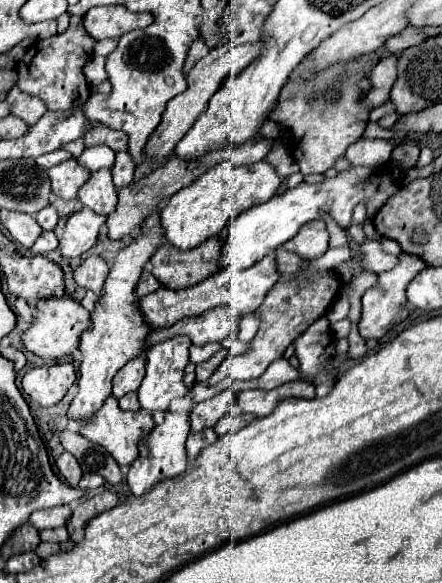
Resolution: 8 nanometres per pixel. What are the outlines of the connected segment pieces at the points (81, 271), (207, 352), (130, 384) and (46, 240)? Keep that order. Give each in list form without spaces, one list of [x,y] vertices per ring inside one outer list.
[[[89,256],[75,268],[73,278],[77,286],[91,290],[95,294],[101,294],[107,274],[109,274],[109,266],[105,264],[105,260],[101,256]]]
[[[217,342],[203,344],[203,346],[191,346],[191,348],[189,348],[189,352],[191,352],[191,362],[193,362],[193,364],[201,364],[201,362],[209,360],[219,348],[221,348],[221,344],[217,344]]]
[[[137,356],[133,360],[129,360],[113,378],[113,394],[117,398],[121,398],[127,392],[133,392],[141,386],[141,380],[145,376],[145,356]]]
[[[43,232],[37,242],[31,246],[31,254],[47,254],[57,248],[57,238],[53,232]]]

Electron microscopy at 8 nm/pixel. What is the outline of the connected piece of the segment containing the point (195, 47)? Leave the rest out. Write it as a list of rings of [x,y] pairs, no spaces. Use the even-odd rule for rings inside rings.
[[[199,34],[199,36],[197,36],[197,40],[191,44],[189,58],[187,58],[187,64],[185,64],[185,72],[189,72],[189,70],[193,68],[193,64],[195,64],[199,58],[203,58],[207,52],[209,52],[209,48],[205,46],[205,40],[203,40],[203,36]]]

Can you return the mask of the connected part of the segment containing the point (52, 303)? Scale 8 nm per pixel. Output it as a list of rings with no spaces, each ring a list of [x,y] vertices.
[[[53,296],[47,300],[41,300],[39,304],[35,304],[37,314],[31,320],[29,328],[21,334],[21,342],[23,346],[41,356],[41,358],[63,358],[67,354],[73,354],[77,350],[77,340],[81,338],[81,332],[87,330],[91,318],[89,312],[73,298],[69,296]]]

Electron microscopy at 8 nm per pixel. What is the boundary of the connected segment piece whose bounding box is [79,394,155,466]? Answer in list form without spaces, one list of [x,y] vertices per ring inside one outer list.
[[[111,394],[103,402],[103,406],[97,410],[97,414],[93,414],[87,422],[83,422],[79,426],[79,432],[85,438],[89,438],[91,442],[101,444],[117,460],[119,466],[129,466],[137,458],[137,454],[139,454],[139,450],[137,450],[139,438],[145,436],[149,430],[153,430],[153,426],[155,426],[155,422],[153,422],[151,414],[147,414],[147,410],[141,408],[137,412],[123,412],[119,408],[119,404],[117,404],[117,398]]]

